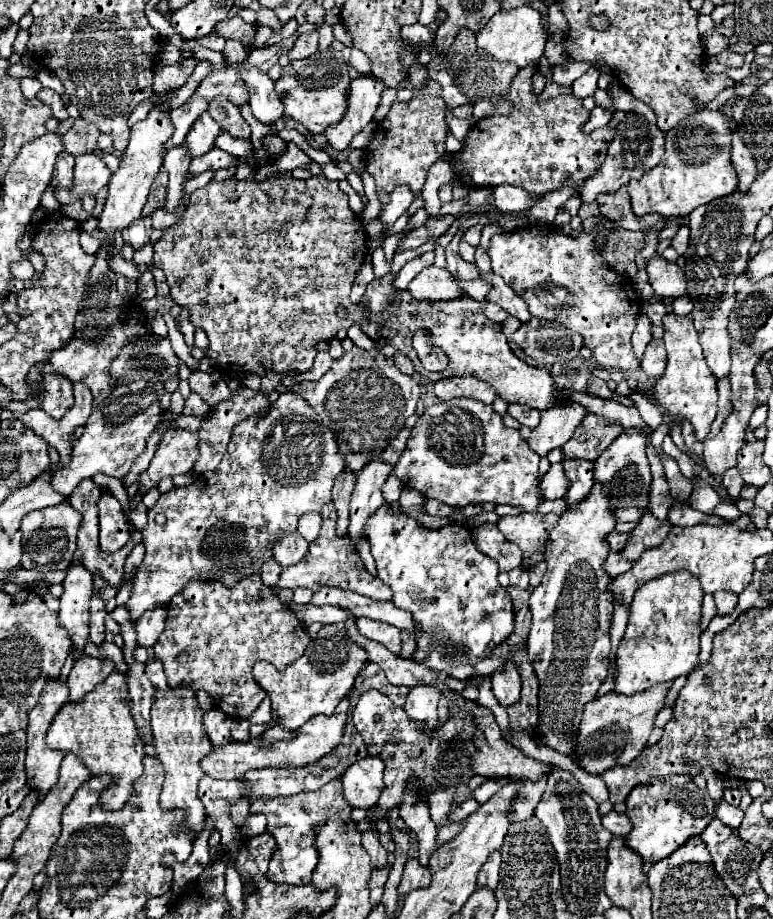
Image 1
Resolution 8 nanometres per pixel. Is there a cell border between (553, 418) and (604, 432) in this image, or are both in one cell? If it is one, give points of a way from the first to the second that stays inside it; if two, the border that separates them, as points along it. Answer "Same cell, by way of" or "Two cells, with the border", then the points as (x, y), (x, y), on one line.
Two cells, with the border (561, 448), (572, 437), (576, 427), (578, 427), (587, 414)

